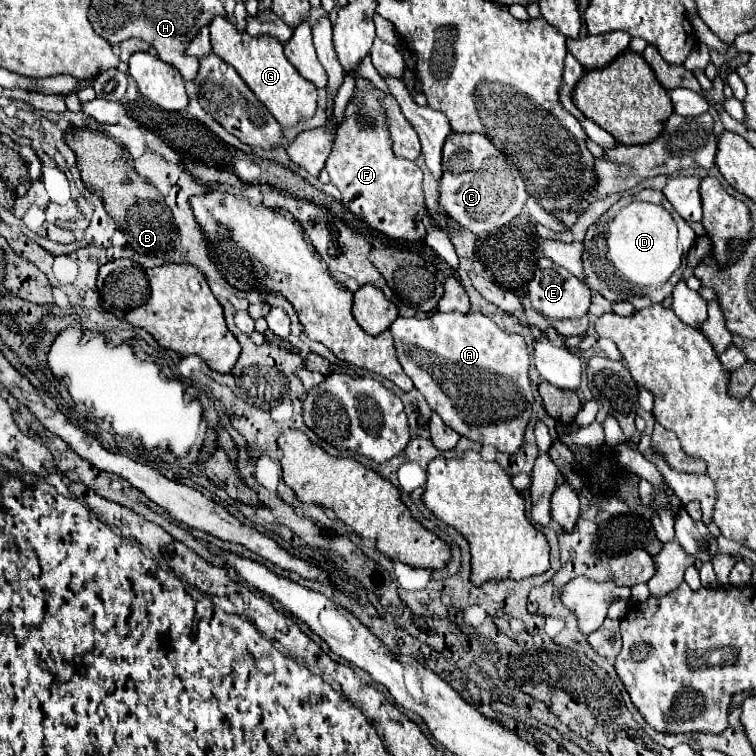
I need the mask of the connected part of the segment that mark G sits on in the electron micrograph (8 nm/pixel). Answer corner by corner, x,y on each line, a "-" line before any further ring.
215,16
209,24
211,30
211,46
213,54
231,64
243,82
251,88
251,92
265,104
265,108
275,116
275,120
283,128
295,126
299,120
311,118
317,110
317,88
303,80
299,72
289,64
283,54
283,44
273,36
253,38
247,32
237,32
235,26
223,18

